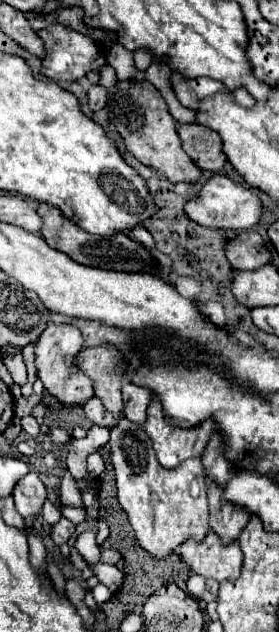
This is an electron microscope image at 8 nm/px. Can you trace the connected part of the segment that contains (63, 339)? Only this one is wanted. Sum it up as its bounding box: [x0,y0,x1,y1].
[35,323,93,405]

